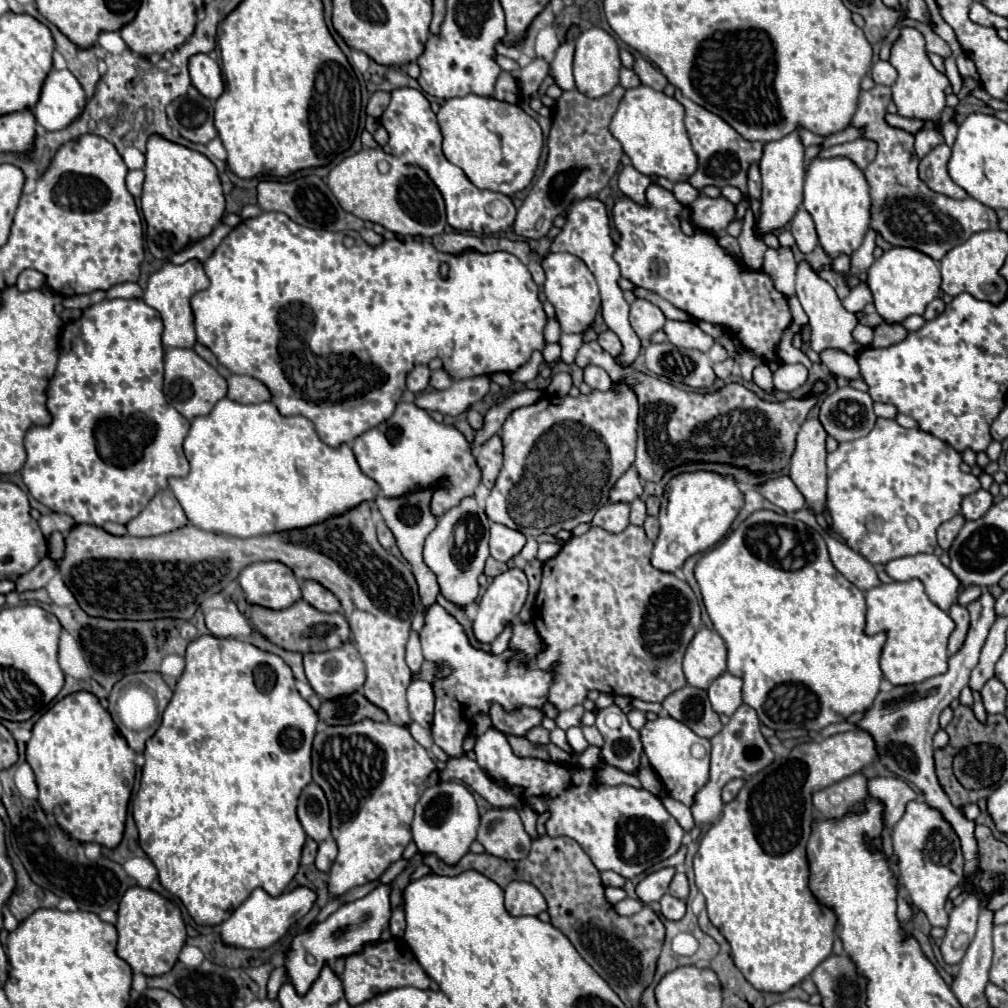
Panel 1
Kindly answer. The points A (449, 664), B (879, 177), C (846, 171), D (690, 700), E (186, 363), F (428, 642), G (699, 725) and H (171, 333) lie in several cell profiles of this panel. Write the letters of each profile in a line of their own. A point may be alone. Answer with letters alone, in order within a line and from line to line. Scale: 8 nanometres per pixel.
A F
B
C
D G
E
H

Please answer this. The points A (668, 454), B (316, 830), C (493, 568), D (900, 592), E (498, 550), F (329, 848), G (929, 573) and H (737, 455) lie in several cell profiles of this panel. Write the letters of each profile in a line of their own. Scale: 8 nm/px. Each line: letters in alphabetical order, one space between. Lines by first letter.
A H
B
C
D
E
F
G

